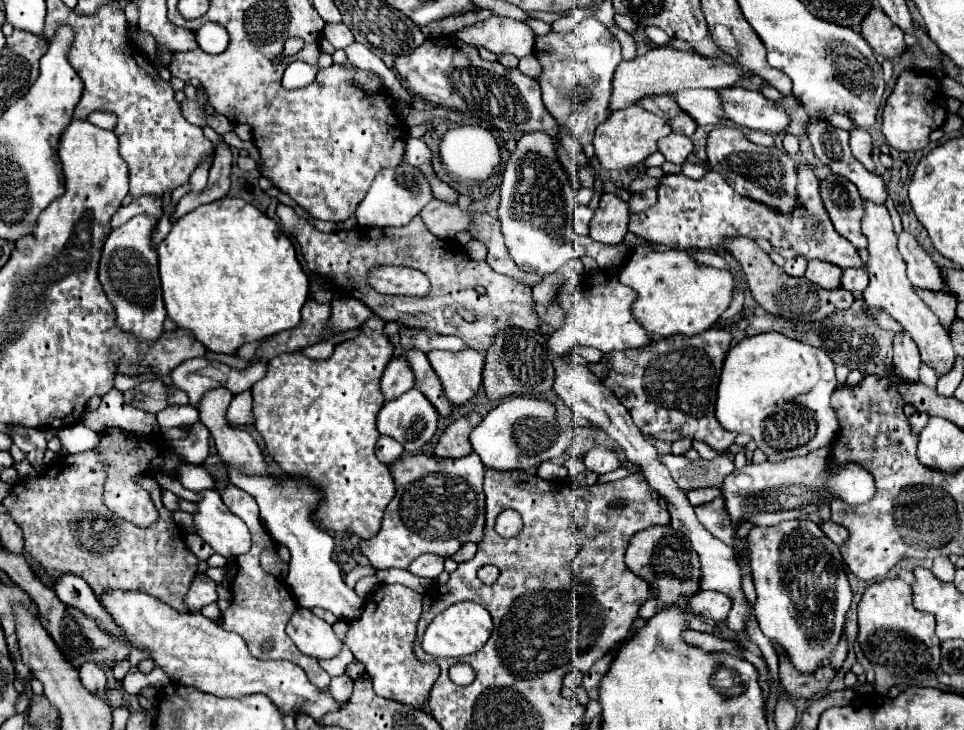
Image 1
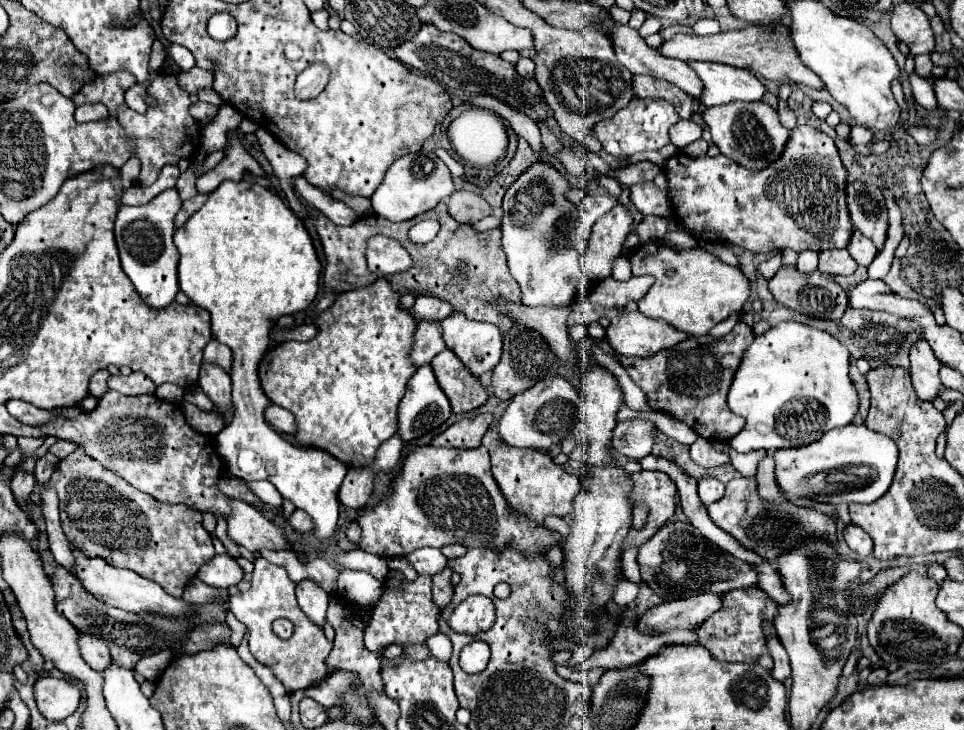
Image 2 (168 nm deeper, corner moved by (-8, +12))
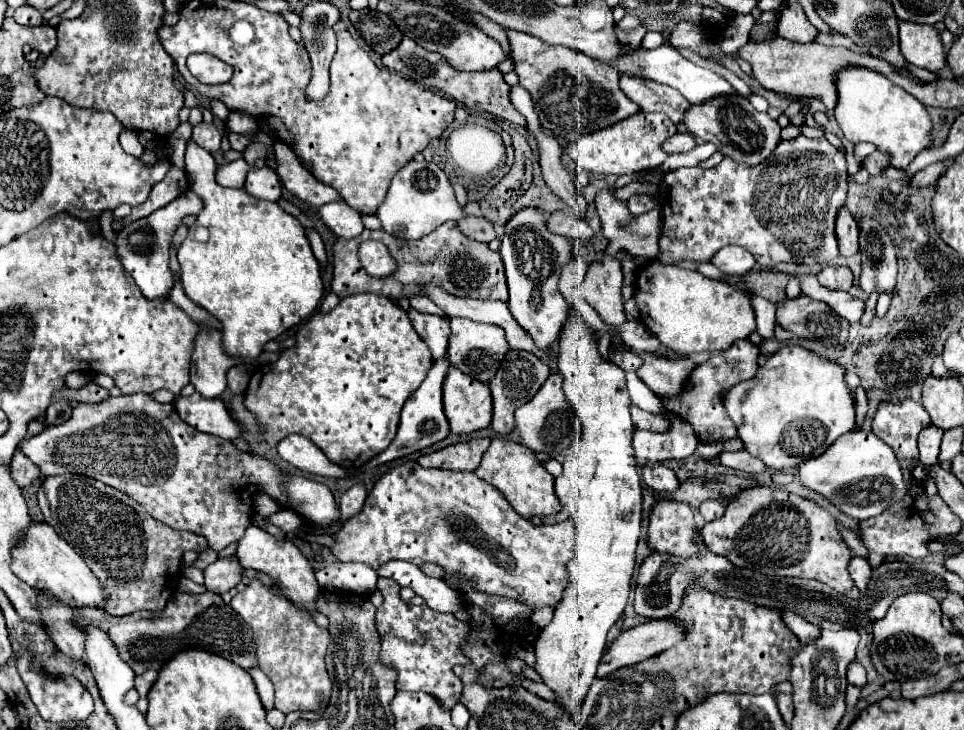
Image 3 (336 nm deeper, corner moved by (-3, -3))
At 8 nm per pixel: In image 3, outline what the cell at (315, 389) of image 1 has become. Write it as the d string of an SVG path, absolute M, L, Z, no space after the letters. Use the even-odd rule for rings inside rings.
M353 294L343 298L331 312L313 314L297 332L297 346L287 348L277 362L261 364L253 370L245 404L263 424L263 438L277 444L277 432L297 432L307 436L323 454L345 470L361 468L367 460L383 452L395 438L399 412L405 400L425 380L433 366L427 346L411 326L407 312L393 300L379 294Z

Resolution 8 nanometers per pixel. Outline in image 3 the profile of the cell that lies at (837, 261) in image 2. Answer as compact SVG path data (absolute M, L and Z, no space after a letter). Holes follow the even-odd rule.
M827 266L817 274L817 280L831 290L849 290L853 286L853 272L847 266Z

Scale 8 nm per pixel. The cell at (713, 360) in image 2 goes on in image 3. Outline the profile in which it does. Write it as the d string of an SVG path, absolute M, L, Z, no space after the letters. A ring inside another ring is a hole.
M737 340L731 348L721 352L721 356L719 354L711 356L707 362L695 366L693 372L687 376L687 380L683 384L683 390L679 394L661 398L663 408L669 414L675 414L683 422L687 422L693 428L693 432L699 438L699 442L703 442L703 444L725 442L725 440L735 438L737 436L737 428L735 428L735 424L731 422L731 418L727 416L727 412L723 408L721 392L725 392L731 386L755 376L755 372L759 368L757 366L757 356L759 356L759 348L755 344L751 344L749 340Z

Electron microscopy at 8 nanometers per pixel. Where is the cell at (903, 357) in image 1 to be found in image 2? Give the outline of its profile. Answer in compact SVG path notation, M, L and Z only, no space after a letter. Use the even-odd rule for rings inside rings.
M918 341L910 349L910 375L912 385L916 389L916 395L924 401L932 401L940 395L940 389L944 387L940 381L940 367L944 365L934 353L932 347L926 341Z

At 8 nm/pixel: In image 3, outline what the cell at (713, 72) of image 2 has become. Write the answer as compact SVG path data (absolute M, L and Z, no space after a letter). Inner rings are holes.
M663 44L663 46L655 48L655 50L629 48L629 46L623 46L623 48L627 48L627 52L631 52L631 58L637 60L637 64L631 64L631 68L641 68L643 78L651 78L655 82L661 82L661 84L667 84L667 86L679 90L691 104L703 104L703 102L709 102L709 100L713 100L717 96L739 96L737 90L733 90L733 86L725 78L719 78L715 72L703 70L703 68L691 64L689 60L681 58L667 44Z

